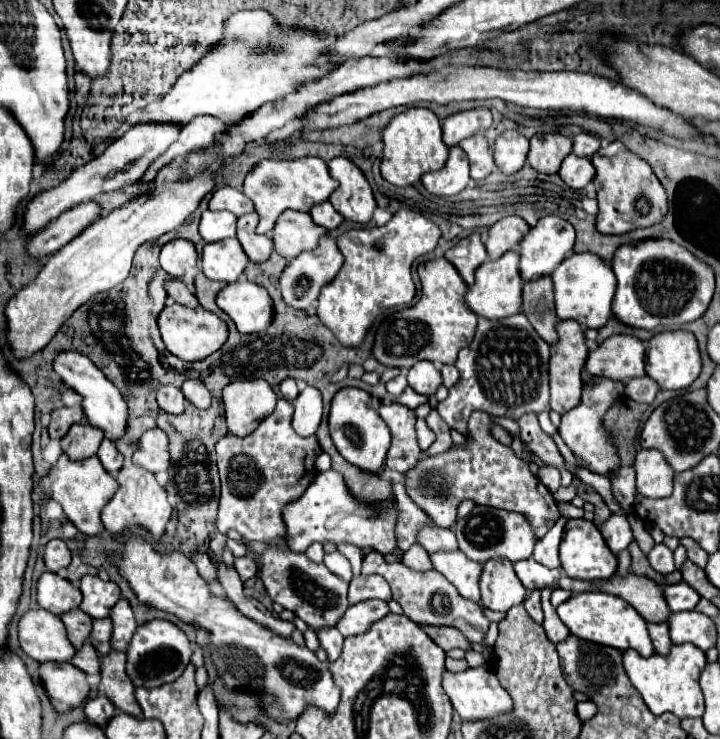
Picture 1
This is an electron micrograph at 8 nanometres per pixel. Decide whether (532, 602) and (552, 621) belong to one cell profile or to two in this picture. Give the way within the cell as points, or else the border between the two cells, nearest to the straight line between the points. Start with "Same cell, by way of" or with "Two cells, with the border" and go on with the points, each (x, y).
Two cells, with the border (541, 591), (541, 602), (542, 609), (544, 612), (544, 622), (542, 624)

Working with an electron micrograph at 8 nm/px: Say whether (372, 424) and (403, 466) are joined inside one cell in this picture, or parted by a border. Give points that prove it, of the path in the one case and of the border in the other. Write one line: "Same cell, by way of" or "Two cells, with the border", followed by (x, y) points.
Two cells, with the border (378, 410), (379, 416), (381, 416), (381, 418), (385, 421), (385, 424), (387, 424), (387, 426), (389, 427), (392, 436), (392, 442), (385, 463)

